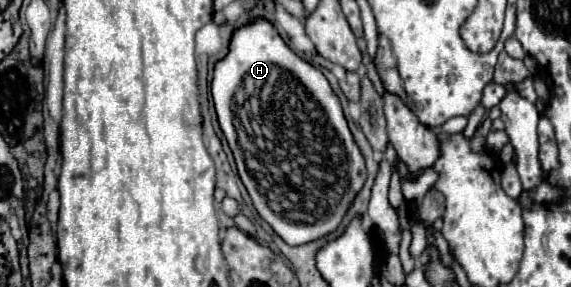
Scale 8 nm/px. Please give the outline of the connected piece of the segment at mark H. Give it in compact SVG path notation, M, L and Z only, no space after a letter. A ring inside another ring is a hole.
M257 20L241 30L237 30L231 38L231 46L229 46L229 54L217 62L215 66L215 72L213 72L213 82L211 82L211 94L213 94L213 102L215 102L215 110L217 110L217 116L219 116L219 124L221 124L221 130L235 154L235 160L237 160L237 170L239 170L239 176L253 200L253 206L255 210L259 212L259 216L289 244L289 246L299 246L303 242L311 242L315 238L321 238L329 232L333 232L343 216L347 214L353 198L357 196L357 192L363 188L365 184L365 178L367 178L367 172L365 172L365 162L363 162L363 156L357 148L357 144L353 142L353 136L347 128L347 120L343 116L343 110L341 110L341 104L337 100L337 96L333 94L327 78L323 76L321 70L317 70L315 66L311 66L309 62L305 62L303 58L299 58L283 40L281 36L277 34L277 30L273 28L273 24L269 24L267 20Z

